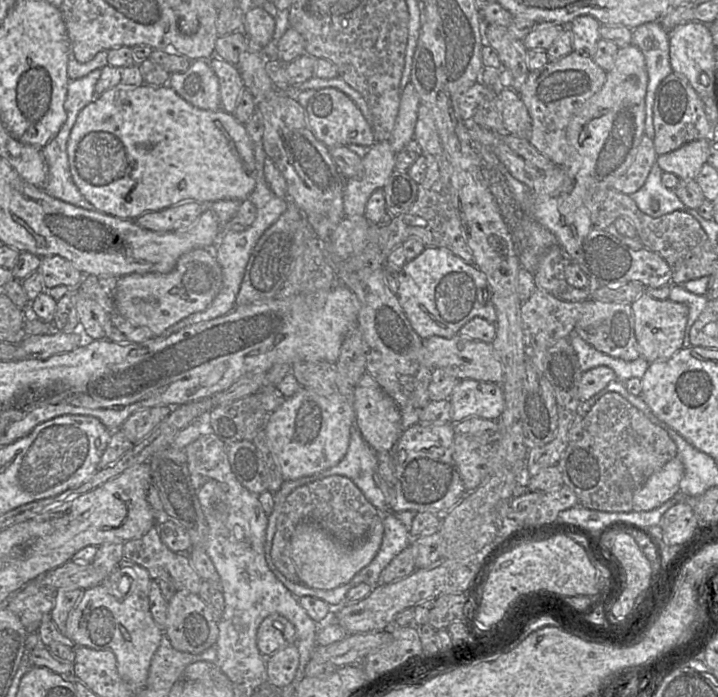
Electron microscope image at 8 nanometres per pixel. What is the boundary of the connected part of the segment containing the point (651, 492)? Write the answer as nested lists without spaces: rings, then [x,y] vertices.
[[[679,456],[667,462],[649,477],[633,496],[633,511],[651,511],[673,498],[680,491],[684,464]]]

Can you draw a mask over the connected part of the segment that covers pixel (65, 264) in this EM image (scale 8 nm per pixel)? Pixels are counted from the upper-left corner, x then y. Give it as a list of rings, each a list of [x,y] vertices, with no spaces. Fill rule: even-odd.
[[[60,256],[40,258],[41,262],[37,272],[42,275],[45,289],[56,286],[67,286],[70,289],[75,289],[84,277],[84,274],[65,258]]]

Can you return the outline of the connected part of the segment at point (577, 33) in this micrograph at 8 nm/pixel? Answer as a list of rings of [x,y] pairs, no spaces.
[[[580,16],[568,26],[573,34],[572,48],[576,53],[591,57],[596,51],[597,42],[601,38],[599,28],[601,24],[592,16]]]

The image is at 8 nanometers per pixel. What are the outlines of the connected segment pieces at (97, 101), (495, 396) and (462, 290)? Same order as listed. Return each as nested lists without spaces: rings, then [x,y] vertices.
[[[144,83],[135,87],[116,86],[97,95],[79,112],[67,141],[67,155],[73,181],[86,200],[94,206],[94,210],[124,220],[136,220],[147,212],[163,210],[185,201],[208,204],[221,199],[247,199],[255,189],[258,178],[263,177],[264,170],[263,163],[259,163],[256,159],[254,143],[246,131],[245,124],[238,122],[232,113],[223,109],[210,111],[191,105],[167,84],[151,86]]]
[[[473,379],[459,380],[448,400],[452,423],[473,418],[498,420],[505,408],[501,385]]]
[[[426,247],[417,257],[407,261],[396,274],[395,293],[411,327],[421,339],[455,337],[463,325],[476,317],[496,322],[486,275],[447,248]]]

